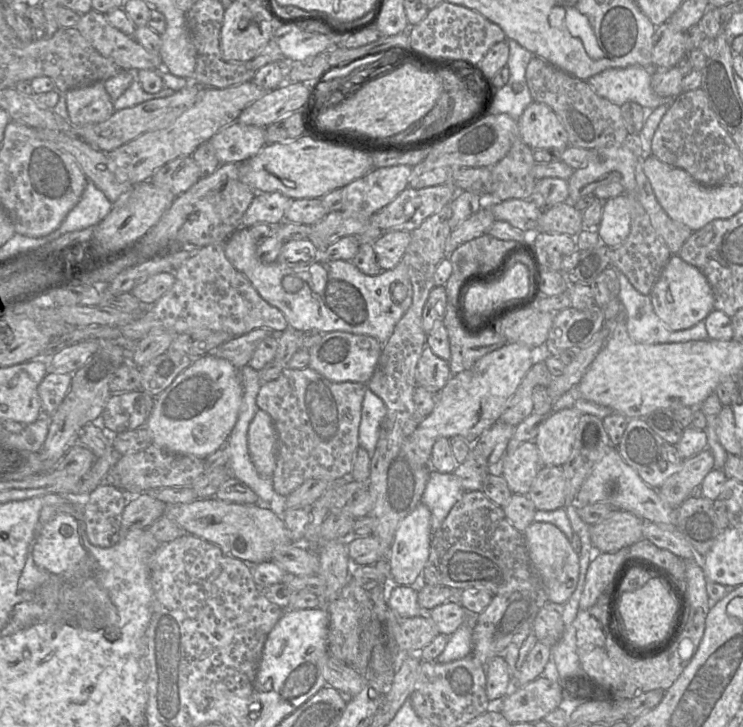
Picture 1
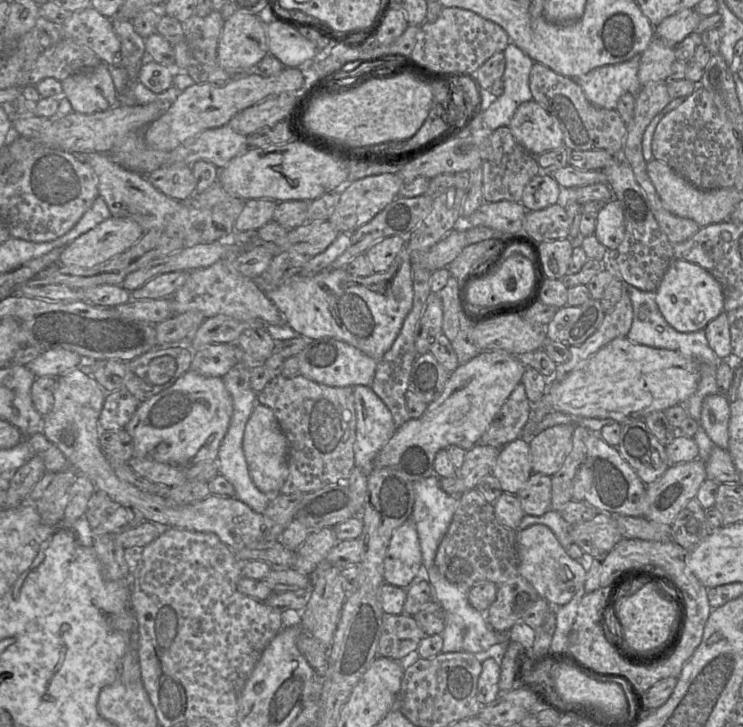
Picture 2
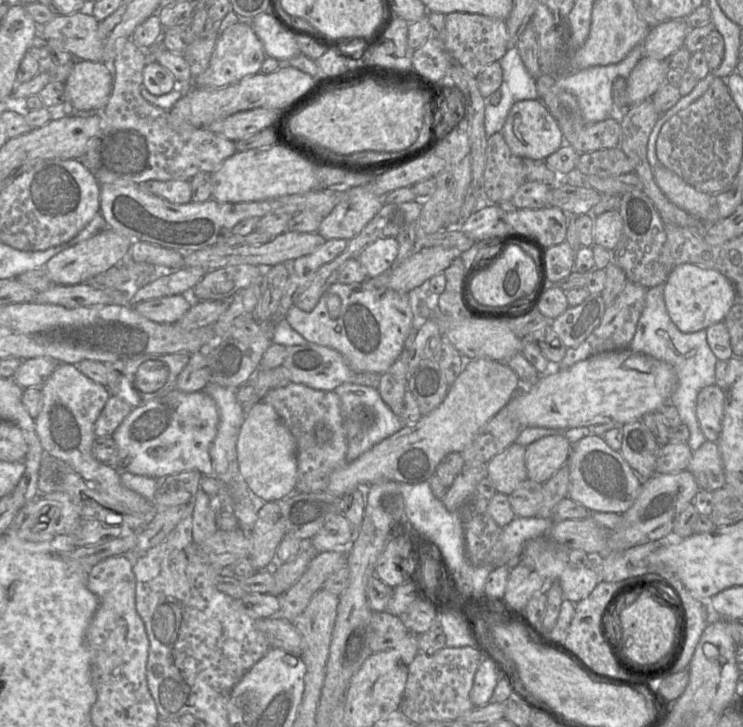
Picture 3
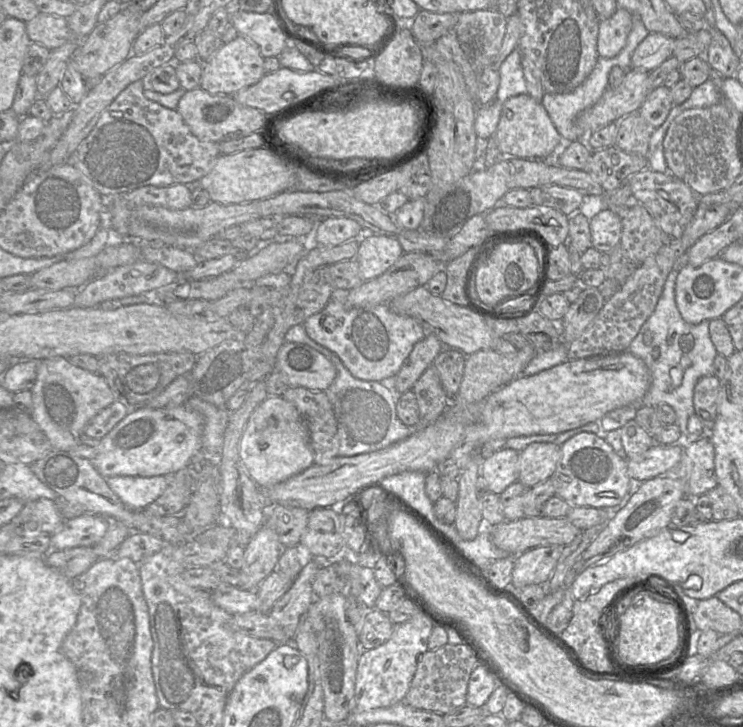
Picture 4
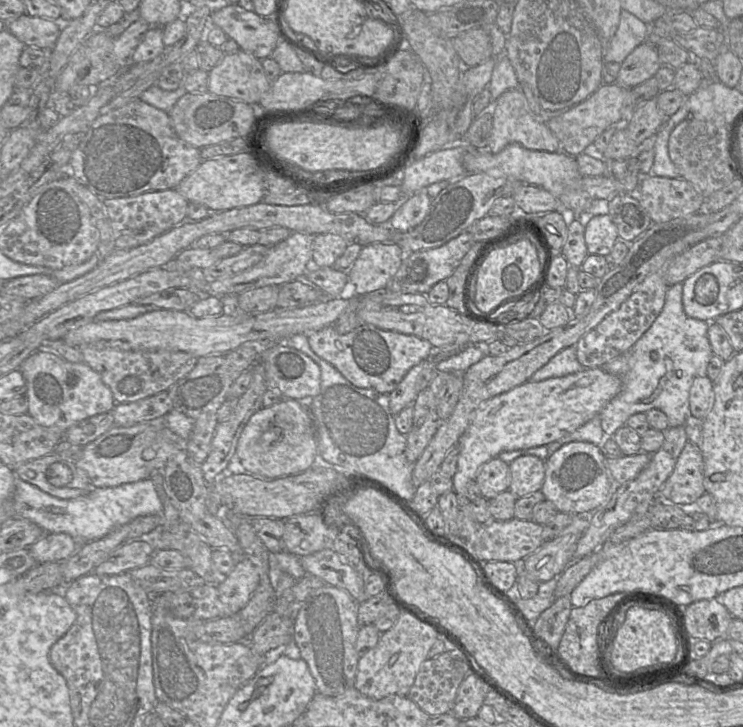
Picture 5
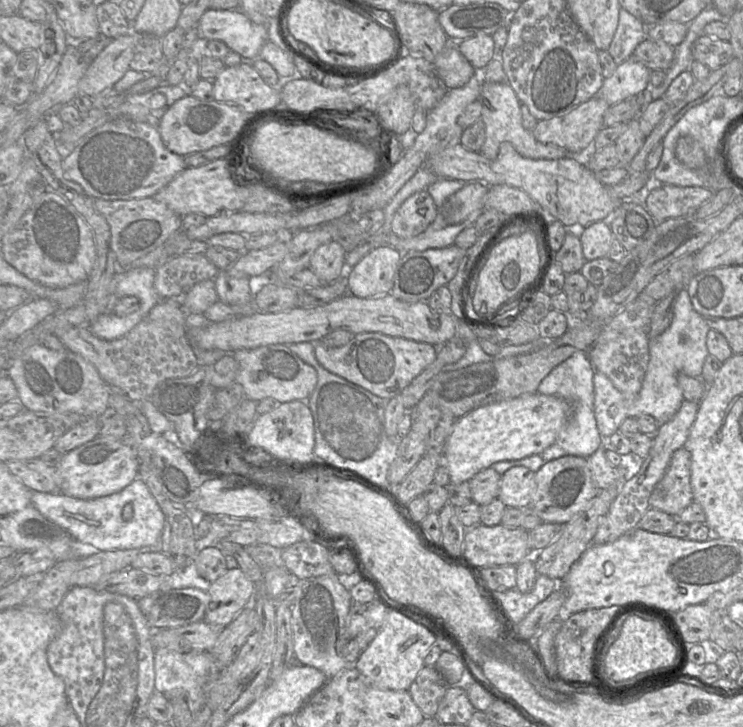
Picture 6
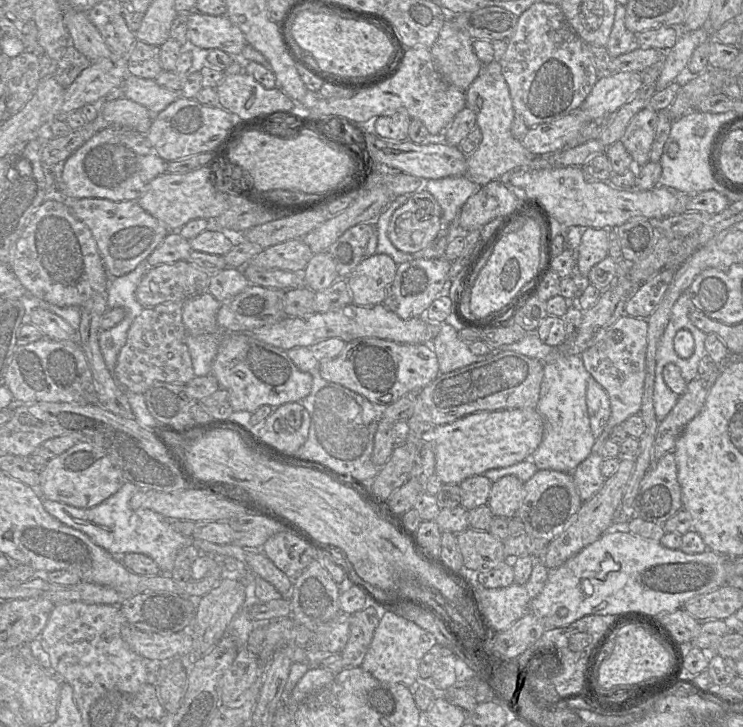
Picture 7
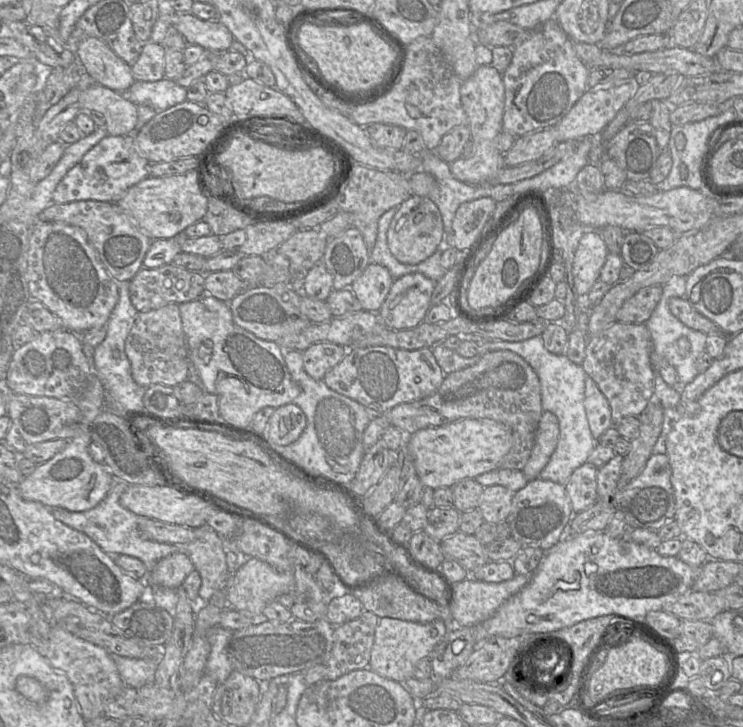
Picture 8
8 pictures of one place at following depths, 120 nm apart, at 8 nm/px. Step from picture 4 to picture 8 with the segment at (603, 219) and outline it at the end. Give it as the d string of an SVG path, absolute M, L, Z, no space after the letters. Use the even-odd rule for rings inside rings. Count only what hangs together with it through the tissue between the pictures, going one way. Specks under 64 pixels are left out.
M599 231L582 235L572 265L573 285L578 296L588 294L598 280L607 254L607 246Z

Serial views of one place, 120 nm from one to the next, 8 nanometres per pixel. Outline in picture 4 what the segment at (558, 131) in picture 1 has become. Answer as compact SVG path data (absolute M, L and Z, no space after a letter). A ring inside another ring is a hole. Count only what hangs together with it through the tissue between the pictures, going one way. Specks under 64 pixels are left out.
M528 94L517 95L505 101L494 137L498 149L504 156L521 159L543 160L561 141L561 136L543 106Z

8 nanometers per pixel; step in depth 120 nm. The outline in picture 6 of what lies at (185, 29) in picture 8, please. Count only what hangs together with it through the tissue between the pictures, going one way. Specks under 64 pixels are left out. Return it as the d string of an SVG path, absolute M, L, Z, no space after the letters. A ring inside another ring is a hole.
M208 9L201 16L197 24L198 36L207 41L219 40L228 48L238 53L245 61L253 61L258 58L264 43L268 41L267 25L258 25L252 22L240 9L215 10Z

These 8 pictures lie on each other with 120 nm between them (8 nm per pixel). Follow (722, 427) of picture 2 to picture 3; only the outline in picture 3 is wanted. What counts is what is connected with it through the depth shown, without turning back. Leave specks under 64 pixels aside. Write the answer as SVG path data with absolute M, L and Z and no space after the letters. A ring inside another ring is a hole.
M717 384L708 385L698 393L696 416L705 438L717 442L724 416L724 392Z

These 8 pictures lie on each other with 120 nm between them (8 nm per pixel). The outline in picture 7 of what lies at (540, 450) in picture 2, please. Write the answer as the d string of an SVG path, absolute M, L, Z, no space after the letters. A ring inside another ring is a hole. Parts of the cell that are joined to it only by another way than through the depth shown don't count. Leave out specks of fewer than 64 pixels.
M514 475L504 476L493 483L487 505L495 517L511 519L515 516L525 497L524 484Z

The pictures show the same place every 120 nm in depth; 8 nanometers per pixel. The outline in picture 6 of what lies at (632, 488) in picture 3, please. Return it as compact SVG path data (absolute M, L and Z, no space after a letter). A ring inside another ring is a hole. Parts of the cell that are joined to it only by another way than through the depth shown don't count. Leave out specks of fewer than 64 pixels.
M567 455L546 462L535 474L536 492L527 507L532 507L542 522L566 524L585 508L598 490L594 486L586 458Z

